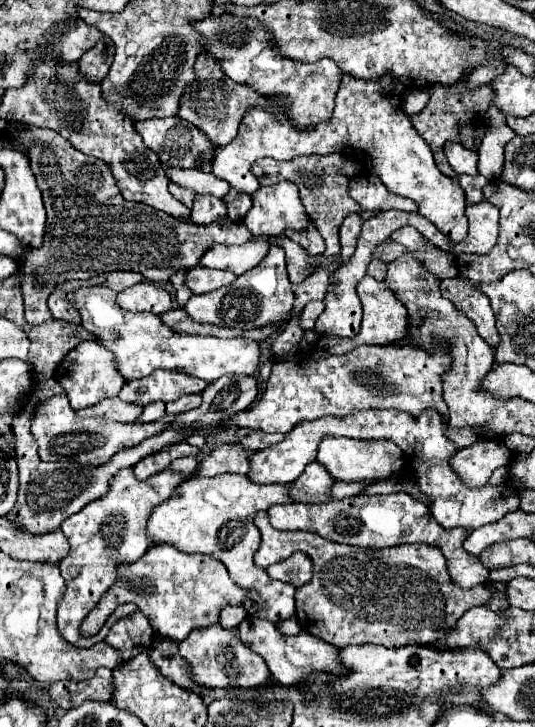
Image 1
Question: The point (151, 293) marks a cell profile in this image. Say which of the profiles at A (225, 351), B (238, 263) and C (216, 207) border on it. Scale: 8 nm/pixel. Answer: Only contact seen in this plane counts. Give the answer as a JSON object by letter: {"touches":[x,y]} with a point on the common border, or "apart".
{"A":{"touches":[133,311]},"B":"apart","C":"apart"}

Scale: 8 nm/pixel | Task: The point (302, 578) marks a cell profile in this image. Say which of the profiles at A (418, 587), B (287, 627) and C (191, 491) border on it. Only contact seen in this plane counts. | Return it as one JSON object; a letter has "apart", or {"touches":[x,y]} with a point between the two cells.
{"A":{"touches":[295,553]},"B":"apart","C":{"touches":[280,580]}}

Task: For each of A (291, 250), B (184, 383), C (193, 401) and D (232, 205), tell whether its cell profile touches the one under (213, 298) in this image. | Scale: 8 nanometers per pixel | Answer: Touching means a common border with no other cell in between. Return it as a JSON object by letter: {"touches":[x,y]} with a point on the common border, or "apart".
{"A":{"touches":[285,261]},"B":"apart","C":"apart","D":"apart"}

